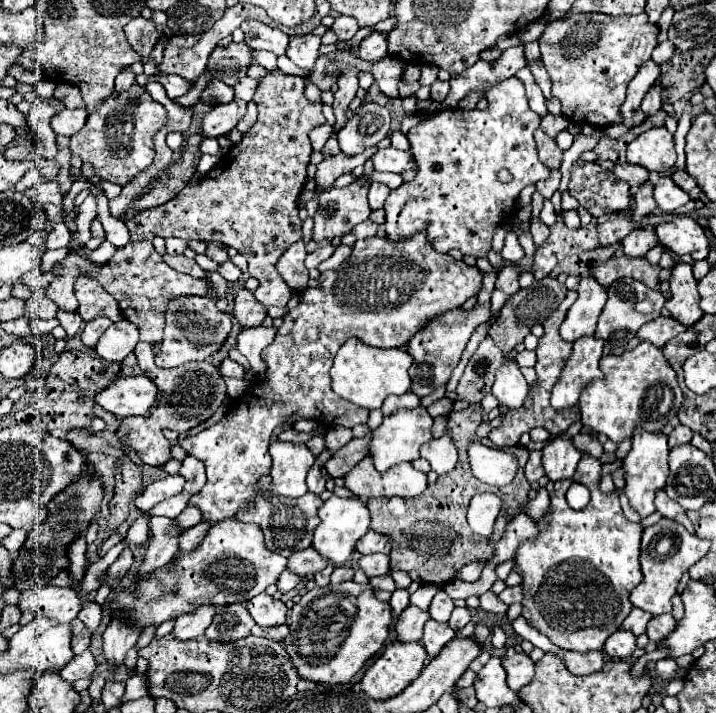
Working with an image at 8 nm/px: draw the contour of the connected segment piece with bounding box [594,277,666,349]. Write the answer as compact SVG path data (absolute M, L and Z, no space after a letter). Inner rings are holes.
M624 277L622 281L616 281L614 285L608 287L608 301L606 301L606 305L604 305L604 311L602 311L600 319L598 319L598 327L596 327L594 337L602 339L602 341L606 343L606 347L610 347L610 349L626 347L628 341L636 337L638 329L640 329L644 323L648 323L648 321L652 321L652 319L656 319L656 317L660 315L664 303L666 303L666 299L662 297L662 293L660 293L658 289L648 289L648 287L642 285L640 281L636 281L636 279L632 279L632 277ZM644 299L648 299L648 301L654 303L654 311L648 313L648 315L642 315L642 313L638 313L638 311L634 309L634 305L636 305L638 301L644 301Z

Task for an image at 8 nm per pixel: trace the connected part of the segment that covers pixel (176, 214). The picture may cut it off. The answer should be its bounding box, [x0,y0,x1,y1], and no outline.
[126,67,326,307]

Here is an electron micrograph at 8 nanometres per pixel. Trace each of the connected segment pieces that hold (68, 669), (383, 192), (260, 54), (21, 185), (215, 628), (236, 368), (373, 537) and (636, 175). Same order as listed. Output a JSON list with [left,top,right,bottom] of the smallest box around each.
[[60,649,96,681],[368,183,390,211],[252,51,276,67],[16,169,42,191],[206,603,254,643],[220,359,244,379],[356,531,390,555],[612,163,648,189]]

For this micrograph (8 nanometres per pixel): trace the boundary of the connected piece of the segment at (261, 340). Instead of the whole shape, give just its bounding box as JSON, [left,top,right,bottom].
[236,327,276,377]

